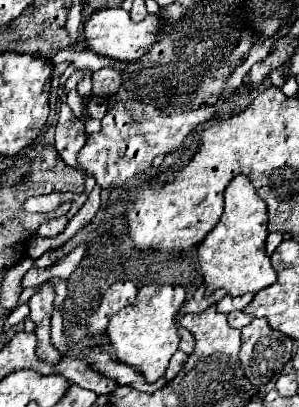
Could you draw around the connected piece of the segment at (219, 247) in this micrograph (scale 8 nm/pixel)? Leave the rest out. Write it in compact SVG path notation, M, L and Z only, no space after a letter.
M244 175L234 177L224 191L224 213L216 227L206 235L198 247L200 271L204 277L206 293L210 295L216 289L224 289L226 295L236 297L244 293L258 293L260 289L276 281L276 271L270 265L270 257L264 253L266 245L266 203L258 197L252 181Z

